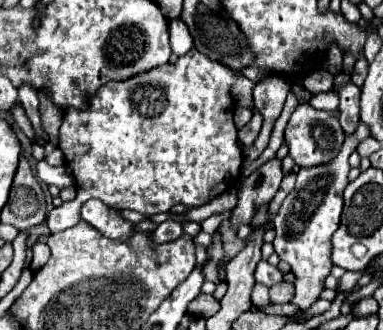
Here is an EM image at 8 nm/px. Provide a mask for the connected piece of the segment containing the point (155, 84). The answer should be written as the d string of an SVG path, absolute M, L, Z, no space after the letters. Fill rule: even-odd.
M192 48L188 54L180 56L176 64L164 64L150 72L132 76L130 80L104 84L98 90L98 96L90 100L90 108L86 108L86 112L78 112L76 108L66 112L58 132L58 148L62 150L66 166L76 180L78 196L48 212L48 228L60 232L76 226L82 220L80 208L90 198L100 198L116 210L136 210L152 216L168 212L174 204L198 208L232 188L242 166L242 150L236 138L238 130L232 120L234 102L230 96L230 88L238 76L240 74L222 68L222 64L206 60L206 56Z

